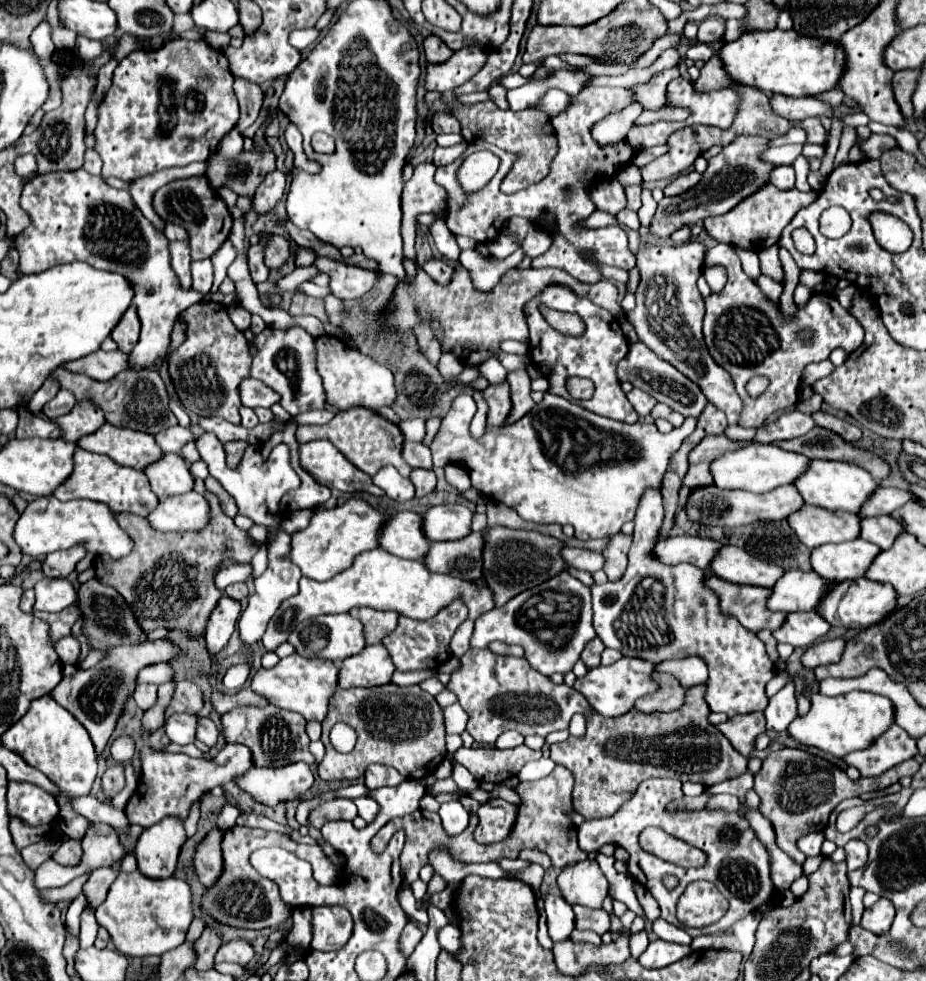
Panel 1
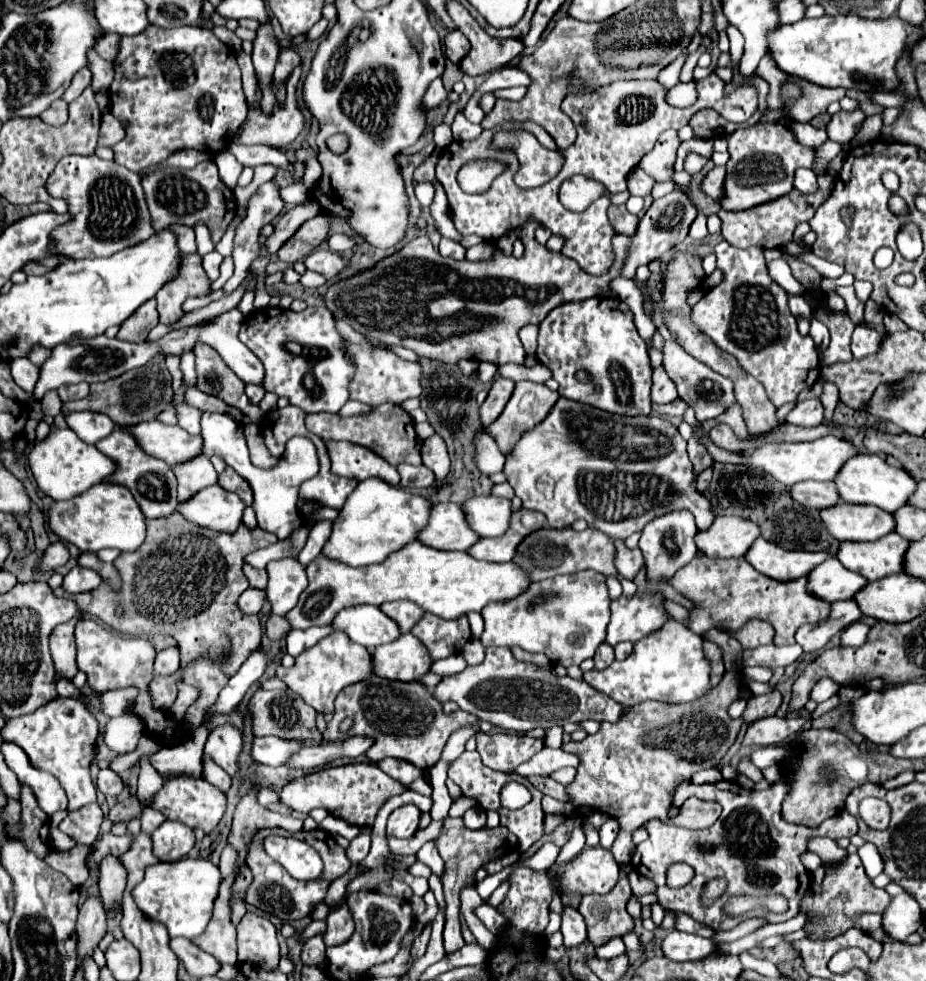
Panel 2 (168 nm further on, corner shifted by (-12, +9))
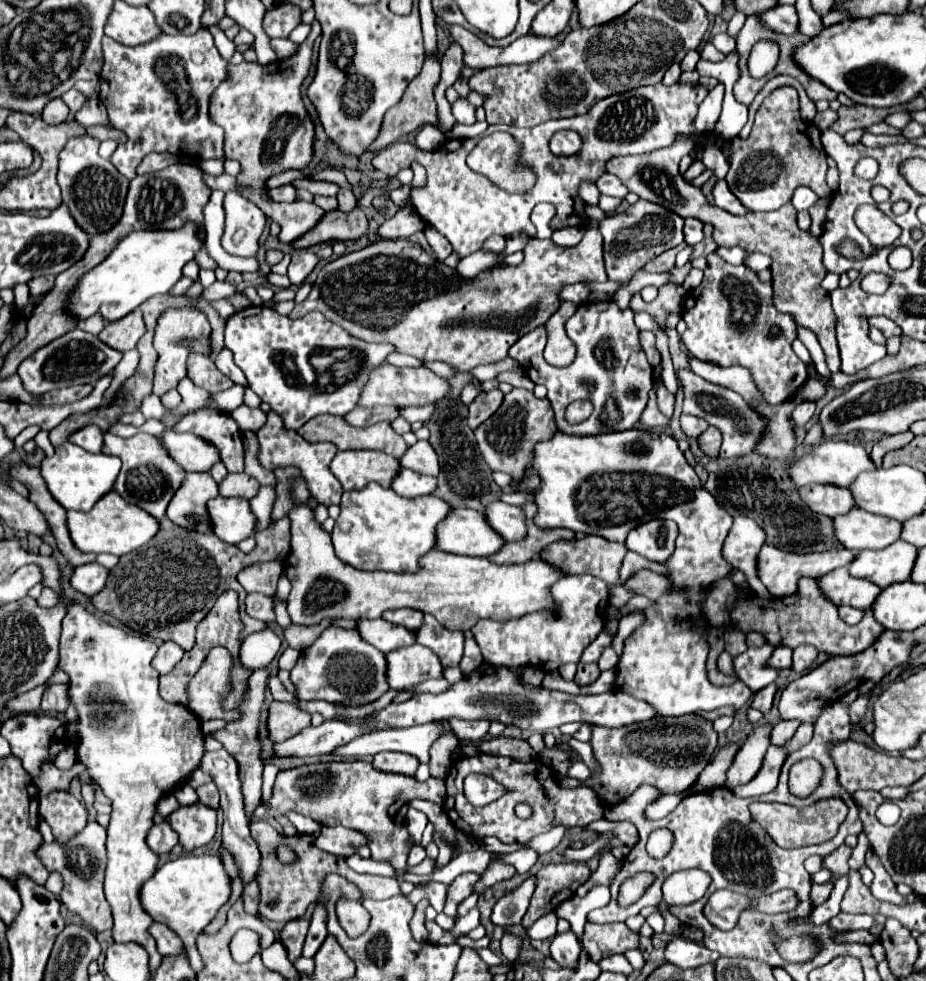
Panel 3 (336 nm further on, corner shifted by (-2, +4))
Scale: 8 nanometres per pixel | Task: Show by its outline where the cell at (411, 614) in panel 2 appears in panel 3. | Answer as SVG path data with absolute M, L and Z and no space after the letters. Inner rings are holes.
M394 609L394 611L384 611L382 617L394 625L402 625L406 629L418 629L424 615L414 609Z

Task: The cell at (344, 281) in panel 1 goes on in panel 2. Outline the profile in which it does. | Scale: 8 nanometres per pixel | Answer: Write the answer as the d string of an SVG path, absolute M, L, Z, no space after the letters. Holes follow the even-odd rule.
M314 250L304 258L304 266L306 270L326 276L326 280L334 280L336 274L346 266L346 260L332 250Z

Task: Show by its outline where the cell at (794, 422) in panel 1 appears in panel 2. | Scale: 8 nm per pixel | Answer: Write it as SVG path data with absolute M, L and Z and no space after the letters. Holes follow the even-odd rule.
M816 398L798 402L794 410L786 416L786 422L796 426L818 426L822 424L822 420L824 420L824 408L822 402Z

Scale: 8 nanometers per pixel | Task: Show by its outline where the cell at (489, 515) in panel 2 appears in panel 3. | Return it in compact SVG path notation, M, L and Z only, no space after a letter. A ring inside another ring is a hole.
M494 501L484 509L484 517L488 525L504 539L504 541L520 541L524 537L524 513L520 507L506 505L502 501Z

